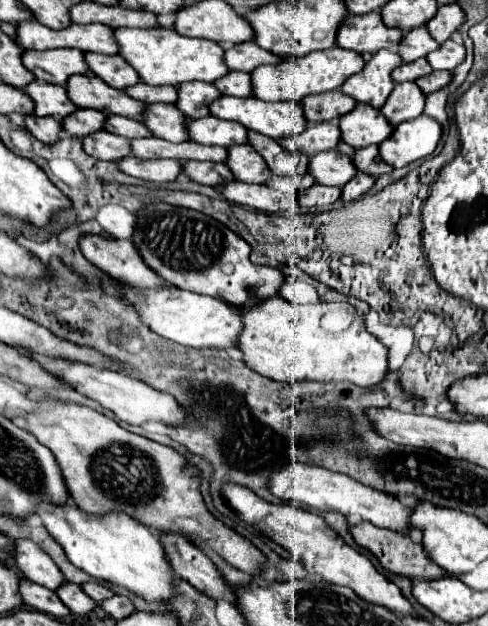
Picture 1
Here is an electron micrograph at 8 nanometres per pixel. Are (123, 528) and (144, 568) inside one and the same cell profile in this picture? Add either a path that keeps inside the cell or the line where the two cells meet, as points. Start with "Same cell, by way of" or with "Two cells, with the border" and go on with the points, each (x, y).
Same cell, by way of (128, 549)

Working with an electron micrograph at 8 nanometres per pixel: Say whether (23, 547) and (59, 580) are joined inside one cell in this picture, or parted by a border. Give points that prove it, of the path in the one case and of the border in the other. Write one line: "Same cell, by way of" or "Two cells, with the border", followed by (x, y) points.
Same cell, by way of (44, 561)

